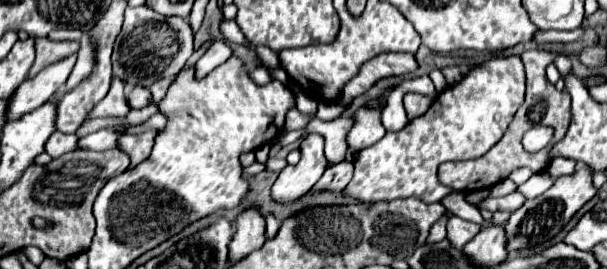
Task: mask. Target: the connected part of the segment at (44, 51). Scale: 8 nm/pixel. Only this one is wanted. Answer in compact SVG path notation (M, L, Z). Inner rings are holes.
M37 38L35 46L37 46L37 58L35 58L35 64L31 66L29 78L37 76L49 64L55 64L55 62L79 52L79 42L53 42L49 38Z

